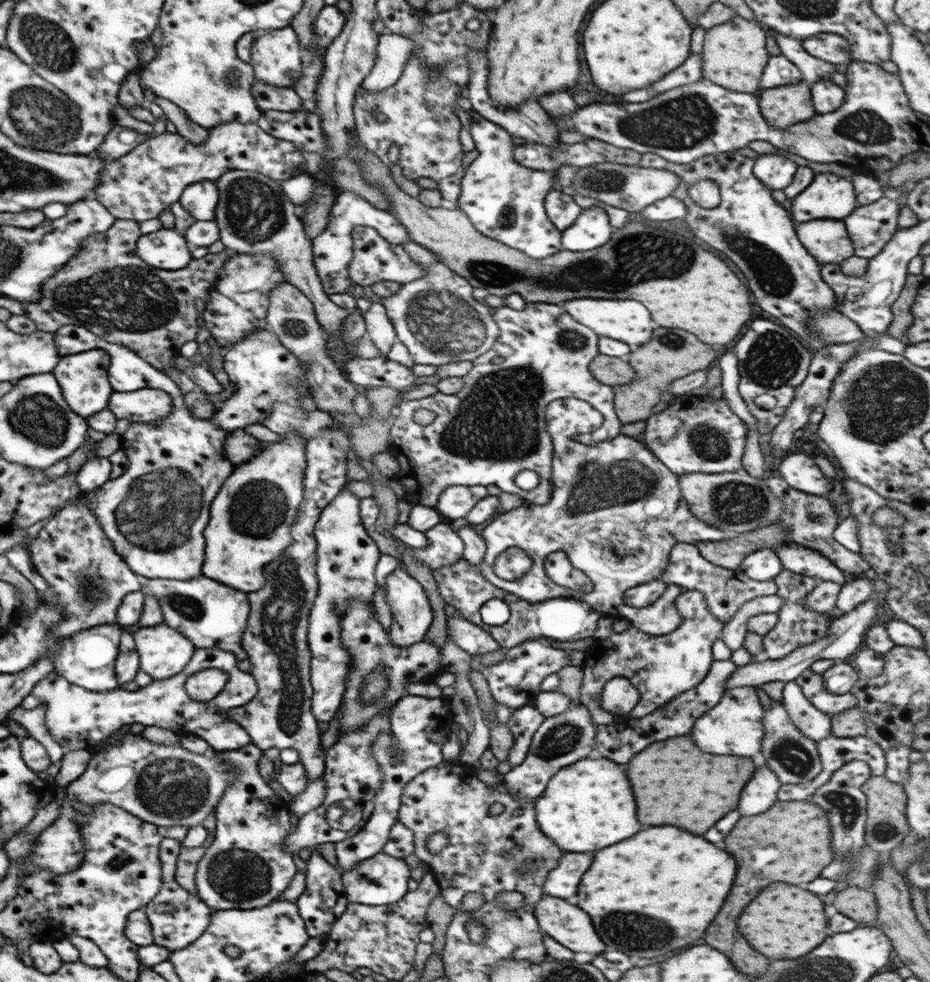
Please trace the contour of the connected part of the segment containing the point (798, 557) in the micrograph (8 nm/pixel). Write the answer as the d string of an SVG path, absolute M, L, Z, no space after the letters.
M778 545L774 553L778 556L782 567L789 572L810 577L818 582L828 581L843 584L846 581L844 571L839 570L828 558L821 553L801 545Z

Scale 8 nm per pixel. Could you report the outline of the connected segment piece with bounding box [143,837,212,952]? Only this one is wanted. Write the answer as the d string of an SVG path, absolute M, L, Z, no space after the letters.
M162 837L158 846L161 880L158 893L143 907L149 925L151 925L152 944L165 947L169 952L181 950L199 939L207 929L211 909L197 896L181 888L174 879L176 854L181 844L172 838Z

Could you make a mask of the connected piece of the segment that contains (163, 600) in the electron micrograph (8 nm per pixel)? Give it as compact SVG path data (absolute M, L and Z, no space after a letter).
M201 575L190 580L145 579L141 576L138 582L139 592L143 596L153 596L158 601L165 625L186 636L195 649L218 648L230 652L236 658L237 668L248 672L250 660L241 646L248 619L248 594L217 584L215 580Z

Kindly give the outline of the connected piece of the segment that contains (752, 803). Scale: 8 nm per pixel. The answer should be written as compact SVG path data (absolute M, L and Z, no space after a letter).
M757 760L759 768L751 776L751 780L745 784L737 810L743 816L765 812L775 802L775 792L779 790L777 777L766 768L762 761Z

